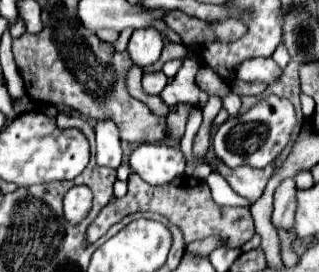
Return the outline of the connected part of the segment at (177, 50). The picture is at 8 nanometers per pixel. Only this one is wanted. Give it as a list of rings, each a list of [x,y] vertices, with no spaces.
[[[166,44],[162,50],[162,56],[151,66],[152,71],[161,71],[163,65],[174,58],[186,58],[186,48],[182,44]]]

